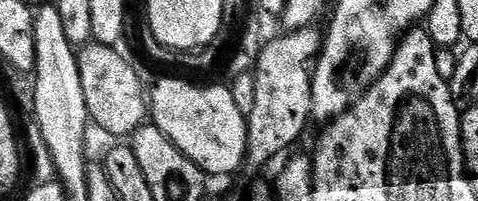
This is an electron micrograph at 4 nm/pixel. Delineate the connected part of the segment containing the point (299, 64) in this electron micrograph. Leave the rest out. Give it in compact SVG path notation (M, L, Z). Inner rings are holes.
M314 25L306 26L302 30L293 30L278 36L260 49L254 59L253 75L256 84L256 104L247 120L247 156L246 165L263 166L270 158L278 156L282 150L287 150L303 134L307 122L312 121L311 114L311 84L313 67L320 57L323 48L324 35L315 31Z

